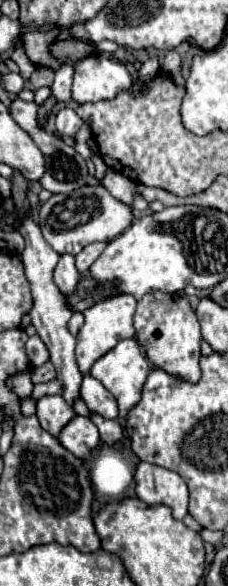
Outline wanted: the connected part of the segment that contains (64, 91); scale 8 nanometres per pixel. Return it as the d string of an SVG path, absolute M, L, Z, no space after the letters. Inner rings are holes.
M72 64L62 66L60 70L56 70L56 78L54 78L54 84L52 84L52 96L54 96L58 102L68 104L68 102L72 100L72 98L70 98L72 74L74 74L74 66L72 66Z

